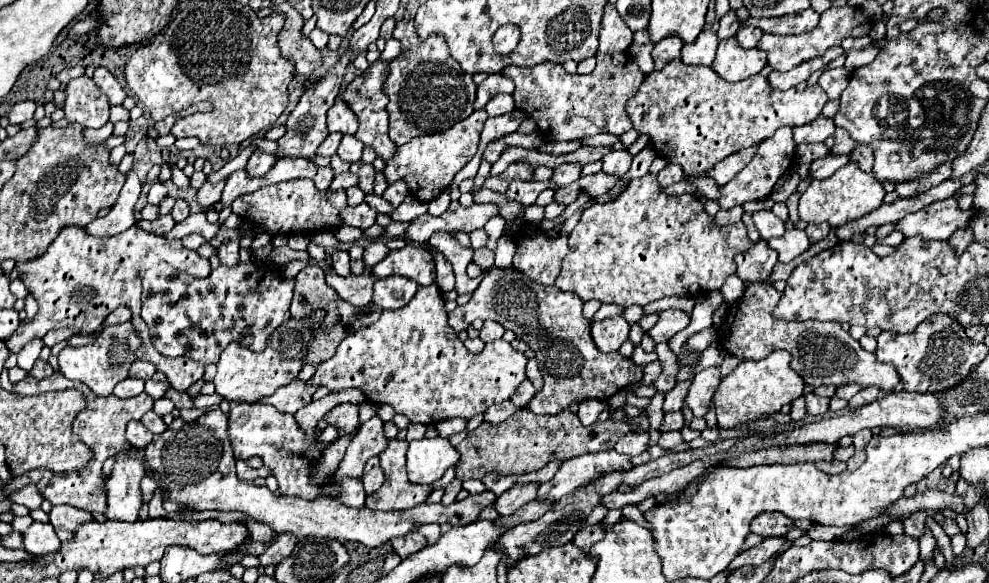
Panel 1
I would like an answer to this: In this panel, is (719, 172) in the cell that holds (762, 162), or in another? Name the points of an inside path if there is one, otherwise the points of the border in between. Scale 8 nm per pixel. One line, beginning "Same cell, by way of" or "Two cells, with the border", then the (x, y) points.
Two cells, with the border (719, 187), (727, 184), (743, 167), (746, 167), (753, 160), (757, 152), (757, 146)

